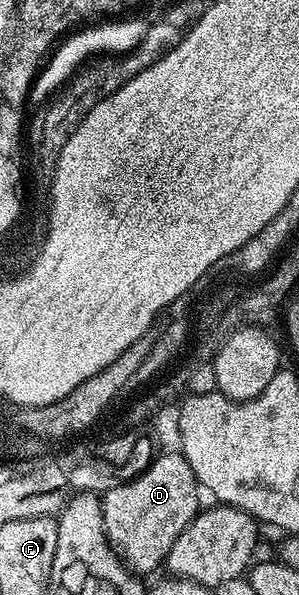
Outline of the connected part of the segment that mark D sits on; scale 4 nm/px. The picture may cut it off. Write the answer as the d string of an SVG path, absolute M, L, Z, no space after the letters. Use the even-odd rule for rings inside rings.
M178 451L156 455L141 475L102 493L103 529L132 572L151 572L166 561L173 542L199 515L199 495L201 489L193 470Z

